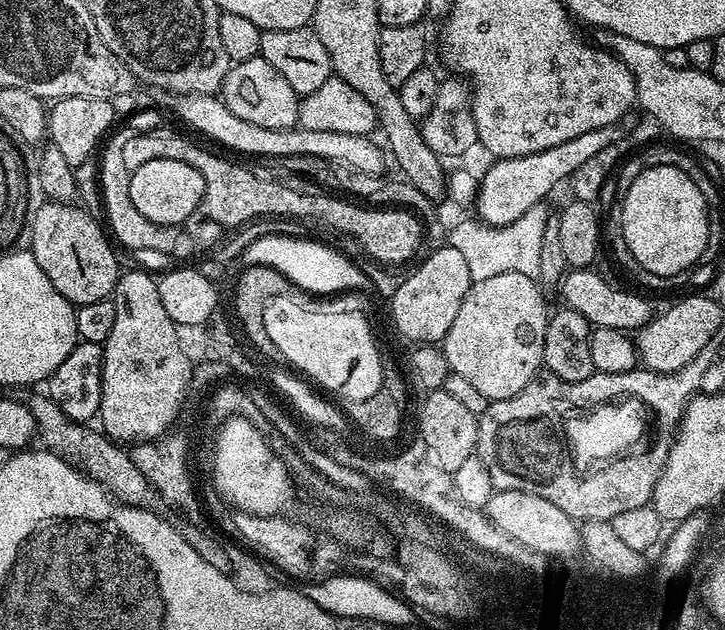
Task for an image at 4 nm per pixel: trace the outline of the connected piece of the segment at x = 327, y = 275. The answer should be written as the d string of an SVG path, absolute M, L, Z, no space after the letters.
M260 236L253 244L244 248L245 265L261 264L273 267L291 280L297 288L308 294L313 292L348 292L351 288L364 290L368 280L356 264L351 264L340 252L327 248L324 244L315 244L312 240L295 240L292 236Z

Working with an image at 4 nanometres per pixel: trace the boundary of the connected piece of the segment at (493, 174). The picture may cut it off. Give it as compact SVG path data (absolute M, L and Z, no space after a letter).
M617 125L602 126L598 130L586 130L586 134L578 134L567 142L562 142L559 146L551 147L548 150L538 151L530 155L515 156L510 159L495 159L492 166L481 175L479 190L476 201L477 215L479 219L491 226L506 226L518 220L526 210L534 205L546 200L546 196L562 181L567 181L579 166L594 158L594 154L599 154L601 150L606 150L606 146L621 143L622 137L619 136Z

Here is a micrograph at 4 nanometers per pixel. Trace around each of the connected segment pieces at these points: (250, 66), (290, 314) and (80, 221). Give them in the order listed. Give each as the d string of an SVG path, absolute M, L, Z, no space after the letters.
M261 56L249 60L237 60L229 67L224 79L222 99L231 114L237 115L245 122L252 122L269 130L297 127L300 119L301 97L297 96L294 90L290 90L290 82L286 82L286 78L282 78L282 74L278 74L278 70L274 70L274 66L270 66L270 62L266 62Z
M282 296L274 298L265 312L266 334L279 355L285 356L293 369L319 385L325 393L337 392L341 401L370 398L383 386L384 360L380 348L372 337L364 312L353 311L319 312L315 307L301 310L290 303L290 298Z
M75 203L42 204L44 205L37 212L35 209L30 216L30 251L38 266L42 266L42 274L46 274L54 290L58 290L58 294L65 296L74 306L109 299L116 291L116 280L120 276L122 265L116 261L116 256L112 253L113 245L105 229L96 218L88 215Z

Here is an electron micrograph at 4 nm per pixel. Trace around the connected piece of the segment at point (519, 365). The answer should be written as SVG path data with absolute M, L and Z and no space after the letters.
M502 273L472 283L466 298L462 298L454 326L444 335L442 351L449 369L462 374L486 394L489 402L518 395L541 371L550 315L543 294L535 279L525 274Z

